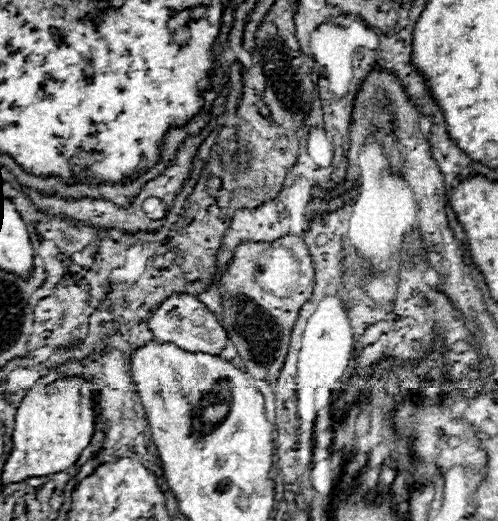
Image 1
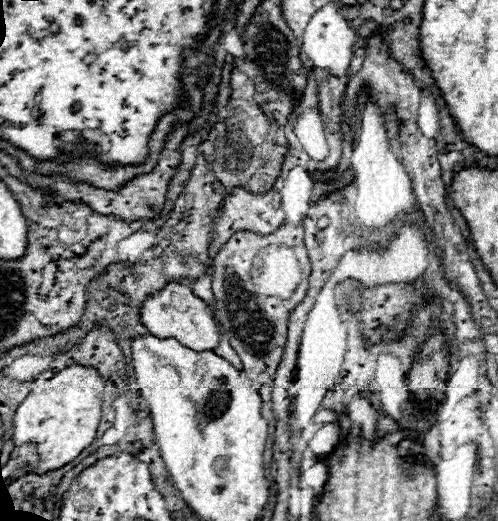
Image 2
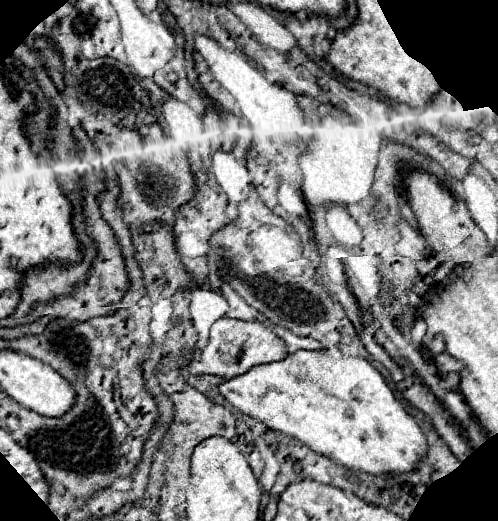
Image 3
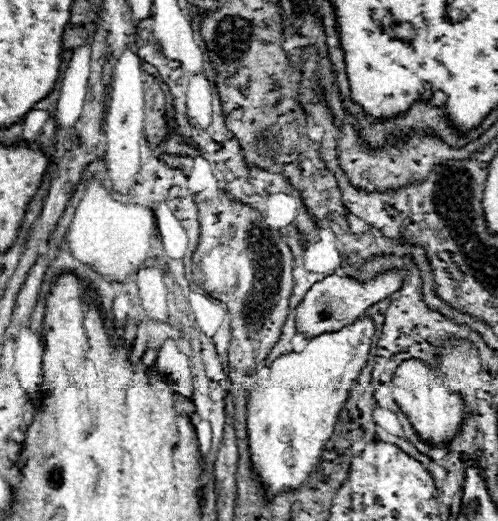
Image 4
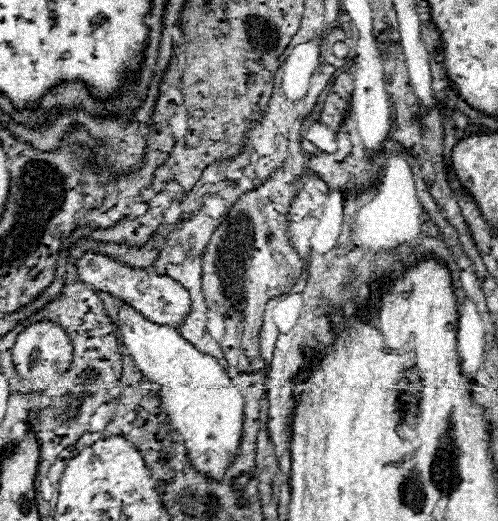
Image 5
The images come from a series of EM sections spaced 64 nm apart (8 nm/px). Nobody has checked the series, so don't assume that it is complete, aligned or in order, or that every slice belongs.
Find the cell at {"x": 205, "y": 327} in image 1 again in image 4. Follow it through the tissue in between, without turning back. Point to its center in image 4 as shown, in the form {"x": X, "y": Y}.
{"x": 330, "y": 305}

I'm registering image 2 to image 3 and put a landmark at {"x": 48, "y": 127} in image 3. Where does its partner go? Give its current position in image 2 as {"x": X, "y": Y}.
{"x": 197, "y": 35}

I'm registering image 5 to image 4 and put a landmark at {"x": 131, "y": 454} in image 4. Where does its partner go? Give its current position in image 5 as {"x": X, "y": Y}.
{"x": 366, "y": 454}

